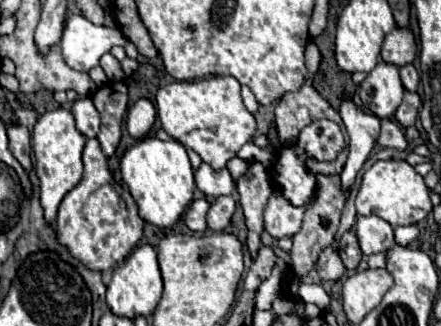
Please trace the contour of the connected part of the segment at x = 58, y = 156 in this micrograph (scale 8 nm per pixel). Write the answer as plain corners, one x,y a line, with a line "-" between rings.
54,109
54,111
46,111
34,125
32,131
32,151
36,157
36,173
40,179
40,201
44,207
44,217
48,223
52,223
56,219
56,211
58,205
62,201
62,197
80,183
82,179
82,149
84,149
86,137
82,137
82,133
76,129
74,123
74,115
68,109

